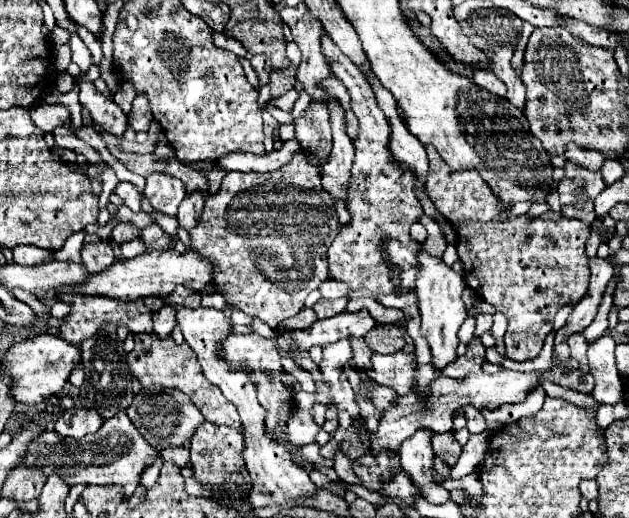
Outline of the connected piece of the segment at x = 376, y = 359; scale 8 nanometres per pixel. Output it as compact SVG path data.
M375 353L371 357L371 377L379 385L391 387L399 395L407 395L413 389L415 383L415 353L389 353L381 355Z

